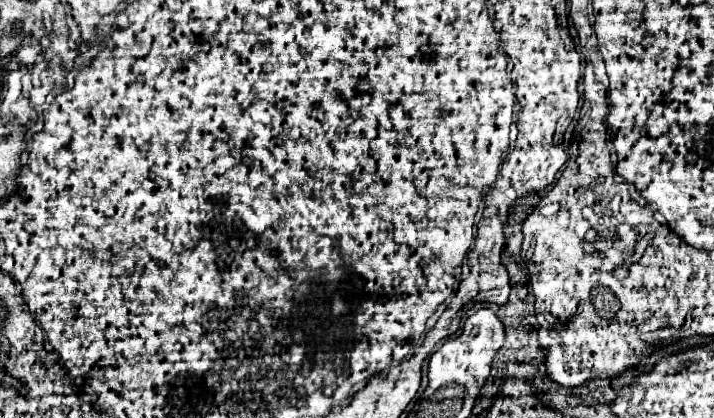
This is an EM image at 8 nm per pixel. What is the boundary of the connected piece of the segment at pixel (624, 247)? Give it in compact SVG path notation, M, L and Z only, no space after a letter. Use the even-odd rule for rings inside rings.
M628 225L620 227L617 238L619 239L619 248L624 255L630 255L633 252L633 245L638 240L638 233L629 229Z

